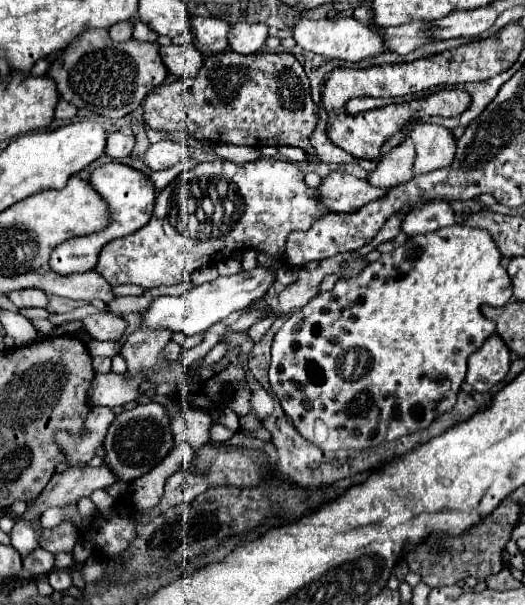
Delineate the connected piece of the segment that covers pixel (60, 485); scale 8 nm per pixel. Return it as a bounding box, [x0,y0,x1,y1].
[23,463,117,519]

